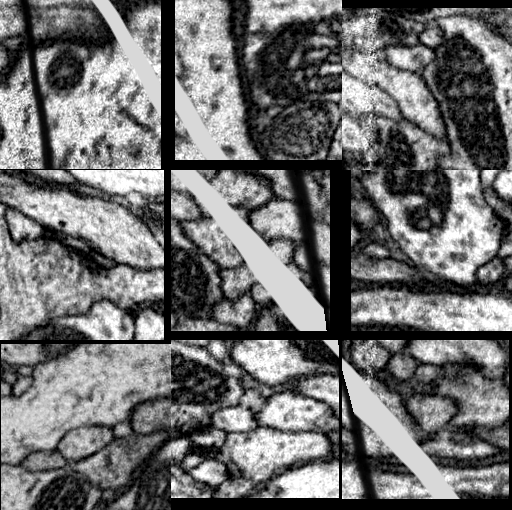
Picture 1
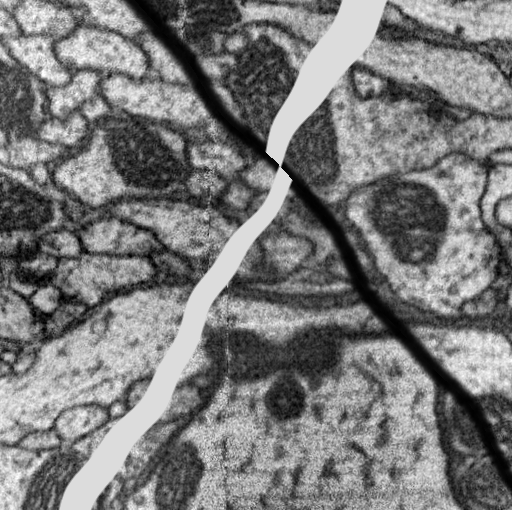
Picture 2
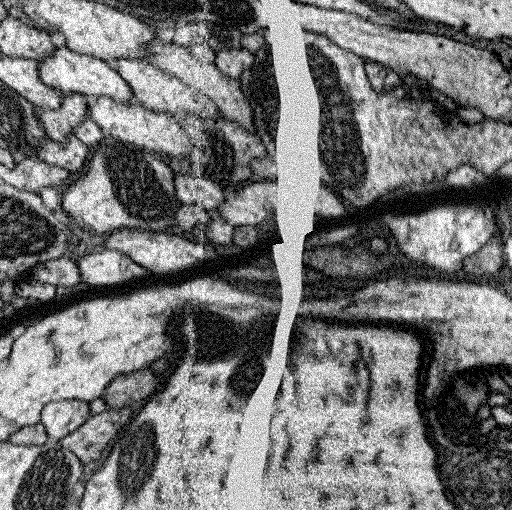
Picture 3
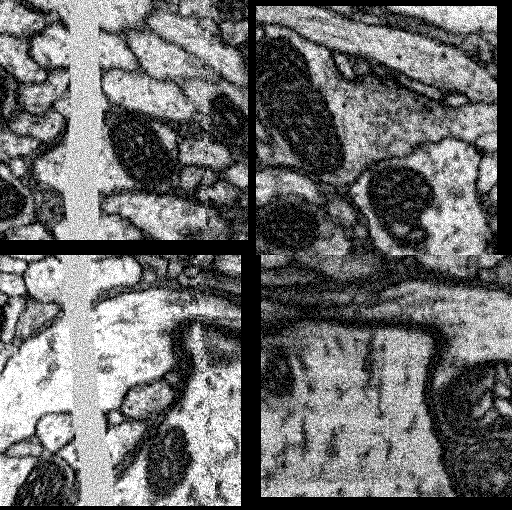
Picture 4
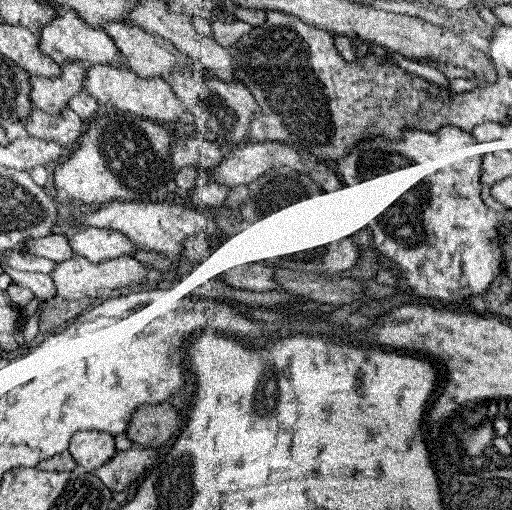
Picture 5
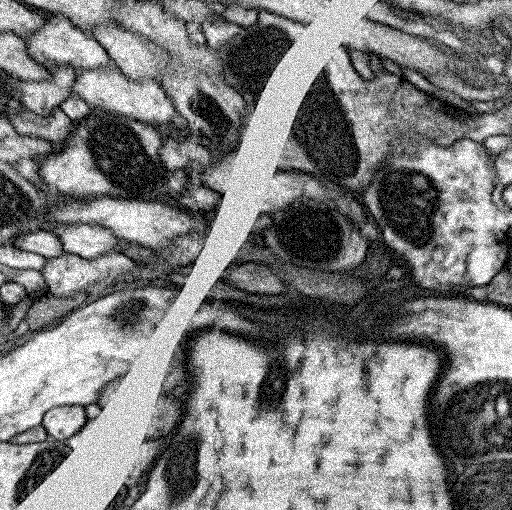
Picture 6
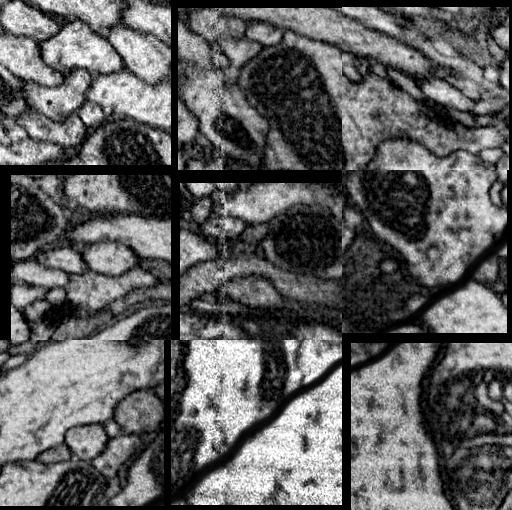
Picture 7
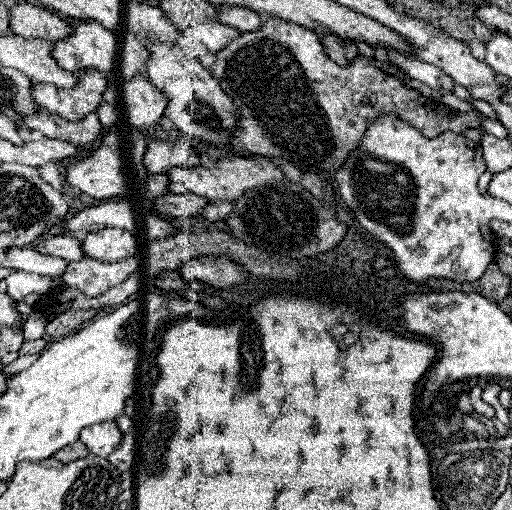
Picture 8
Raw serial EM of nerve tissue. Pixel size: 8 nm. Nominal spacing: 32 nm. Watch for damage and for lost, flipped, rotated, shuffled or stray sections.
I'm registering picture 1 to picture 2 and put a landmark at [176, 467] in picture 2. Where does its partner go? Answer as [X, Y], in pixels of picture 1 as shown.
[157, 478]

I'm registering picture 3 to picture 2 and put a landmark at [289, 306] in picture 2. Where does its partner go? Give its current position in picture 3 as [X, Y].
[252, 292]

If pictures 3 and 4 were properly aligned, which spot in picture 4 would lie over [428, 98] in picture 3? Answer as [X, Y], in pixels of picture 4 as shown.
[405, 87]

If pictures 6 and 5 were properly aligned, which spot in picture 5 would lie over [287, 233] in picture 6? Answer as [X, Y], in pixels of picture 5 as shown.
[260, 201]

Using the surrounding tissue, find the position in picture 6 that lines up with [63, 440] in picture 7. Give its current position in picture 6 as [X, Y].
[41, 422]

